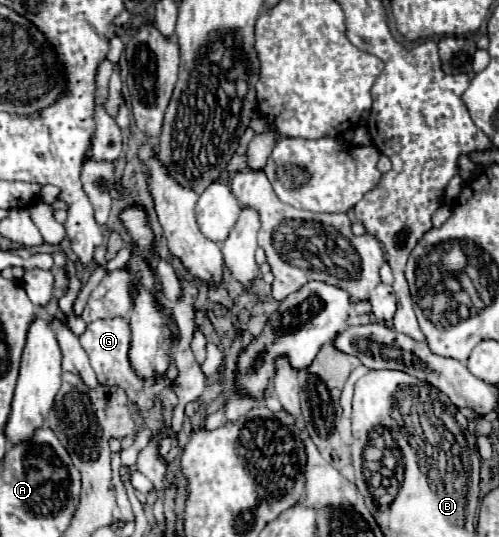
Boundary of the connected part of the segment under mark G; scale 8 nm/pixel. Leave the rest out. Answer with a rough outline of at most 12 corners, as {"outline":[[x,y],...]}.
{"outline":[[125,317],[99,319],[79,337],[101,385],[117,385],[137,411],[177,377],[147,381],[131,369]]}

